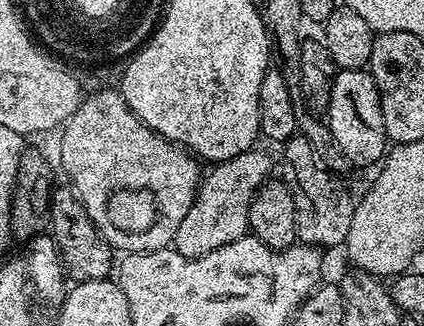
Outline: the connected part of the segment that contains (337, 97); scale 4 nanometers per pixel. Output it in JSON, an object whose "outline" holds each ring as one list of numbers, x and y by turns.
{"outline":[[367,69,337,70,334,88,330,88,326,121,330,132,334,132,334,140,338,140,338,148,342,148,353,167,379,163,385,157,389,140,382,124,382,104]]}

